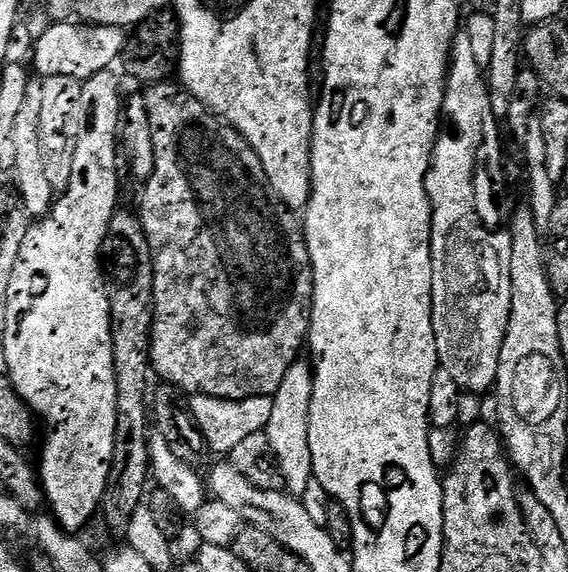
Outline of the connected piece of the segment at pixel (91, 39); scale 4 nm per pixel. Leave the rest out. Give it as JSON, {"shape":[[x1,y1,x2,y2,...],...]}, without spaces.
{"shape":[[72,21,70,23,51,23,48,31,40,39,34,40,35,47,35,67,40,71,40,76,49,75,75,75,83,73,79,71,87,71,86,73,94,73,97,71,105,71,114,68,116,65,115,58,124,54,125,48,128,46,129,39,122,27,96,27,88,25,82,21]]}

